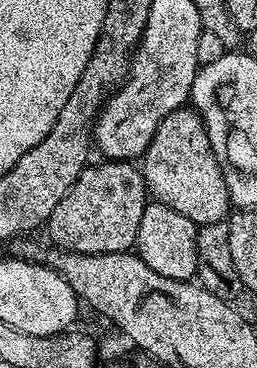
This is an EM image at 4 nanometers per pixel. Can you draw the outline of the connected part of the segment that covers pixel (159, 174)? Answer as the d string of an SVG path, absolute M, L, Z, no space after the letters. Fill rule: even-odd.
M181 108L170 112L170 116L158 124L158 132L154 132L154 140L150 140L142 156L142 169L149 195L166 204L166 208L182 212L182 216L195 222L197 227L223 222L229 217L230 203L224 173L208 143L208 129L195 109Z

